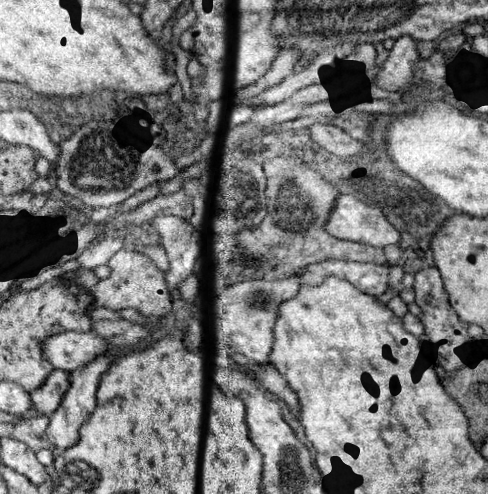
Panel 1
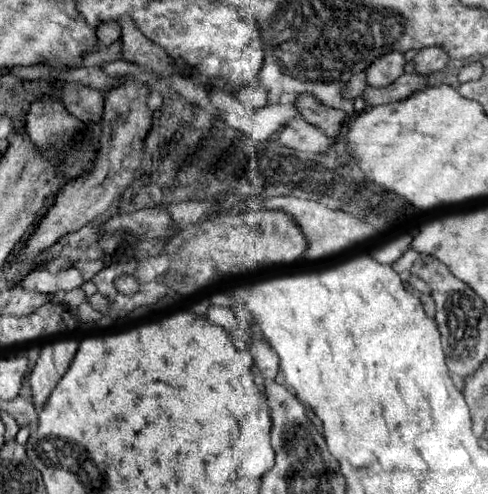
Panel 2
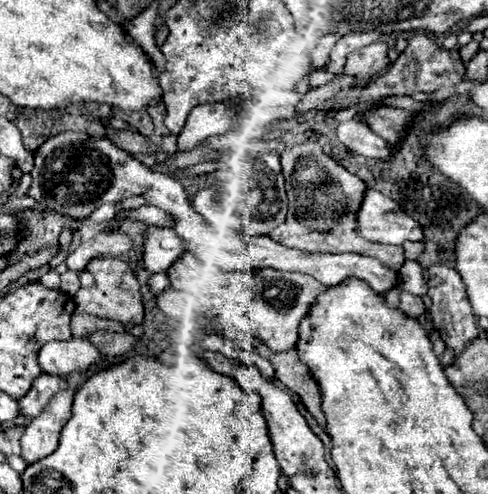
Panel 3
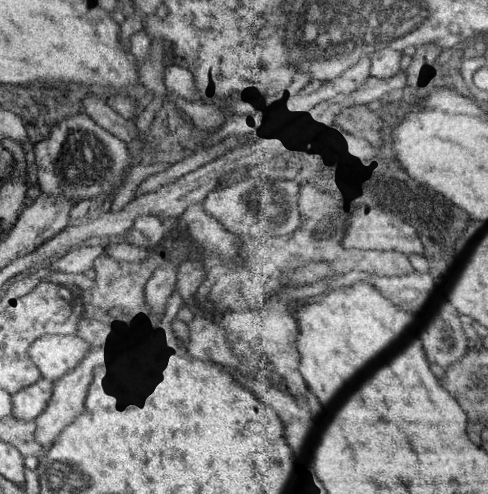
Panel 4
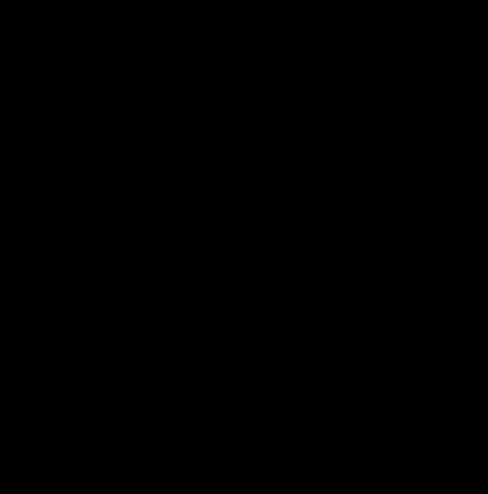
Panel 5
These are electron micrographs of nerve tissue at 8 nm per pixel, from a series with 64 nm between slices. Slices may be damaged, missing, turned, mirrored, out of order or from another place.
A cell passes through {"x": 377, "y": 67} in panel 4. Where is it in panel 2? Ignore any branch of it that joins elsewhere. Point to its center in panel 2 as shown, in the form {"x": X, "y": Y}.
{"x": 390, "y": 68}

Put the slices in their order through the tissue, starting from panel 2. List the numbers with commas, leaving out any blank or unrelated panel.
2, 4, 1, 3

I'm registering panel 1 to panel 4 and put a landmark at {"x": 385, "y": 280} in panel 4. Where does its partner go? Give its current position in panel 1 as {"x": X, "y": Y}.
{"x": 352, "y": 265}

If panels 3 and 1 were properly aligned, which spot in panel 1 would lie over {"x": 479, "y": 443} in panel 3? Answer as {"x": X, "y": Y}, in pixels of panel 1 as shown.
{"x": 471, "y": 449}

